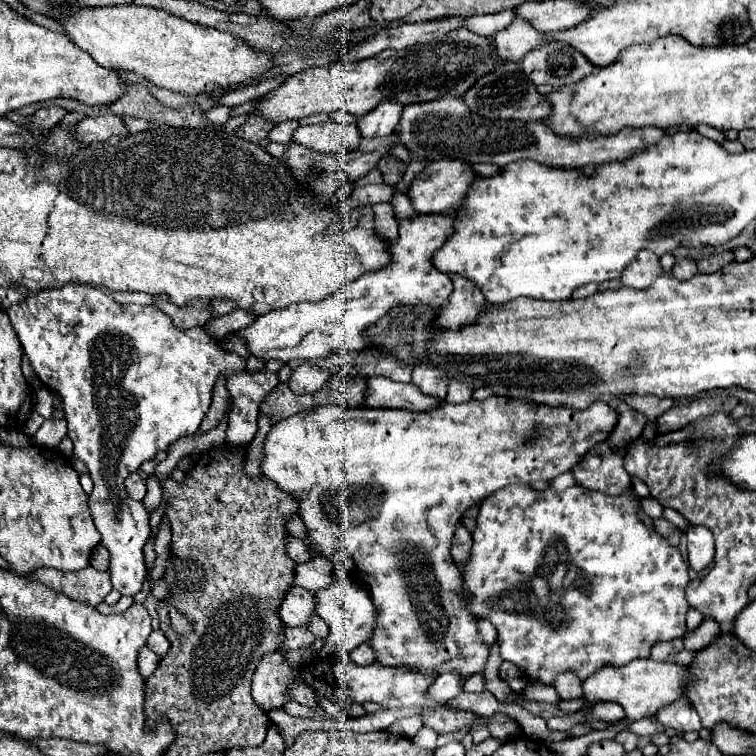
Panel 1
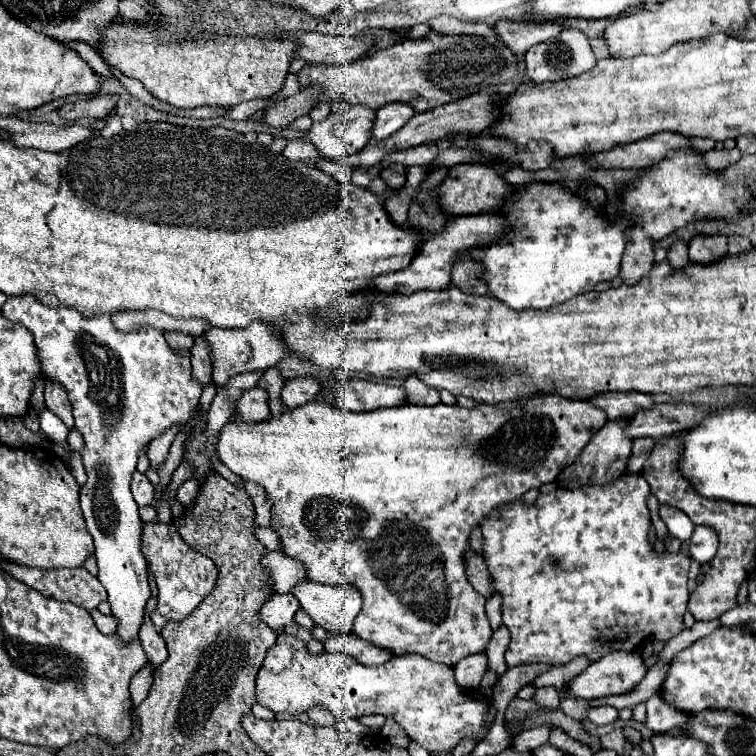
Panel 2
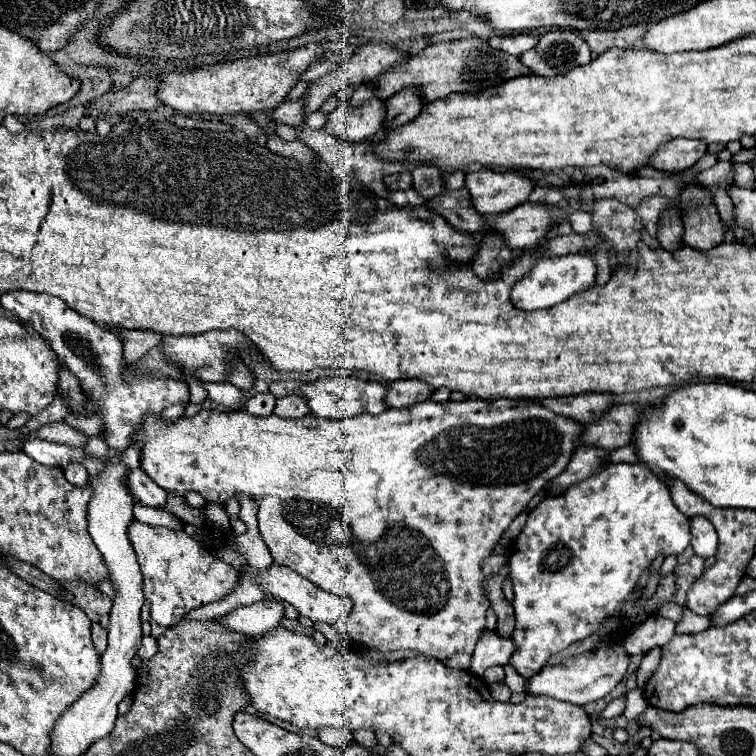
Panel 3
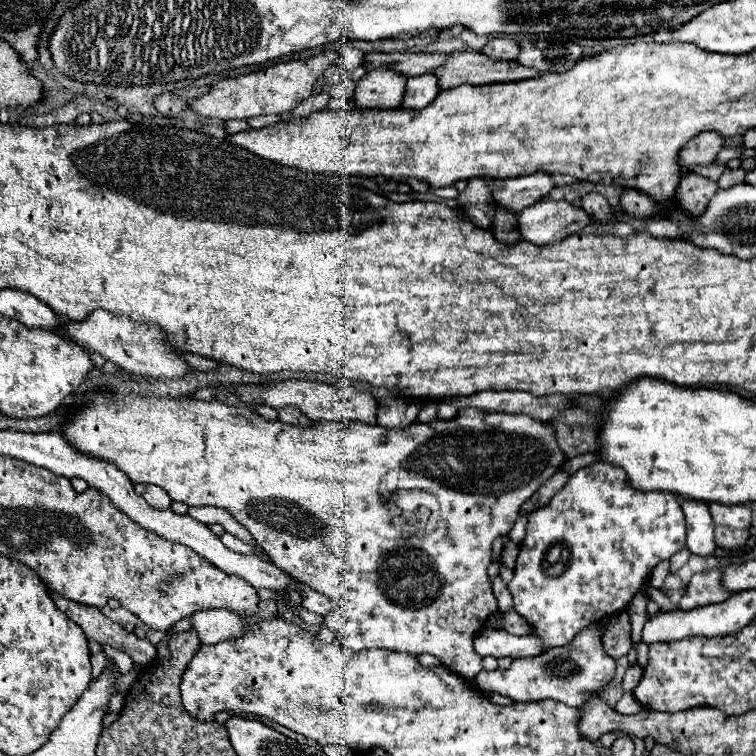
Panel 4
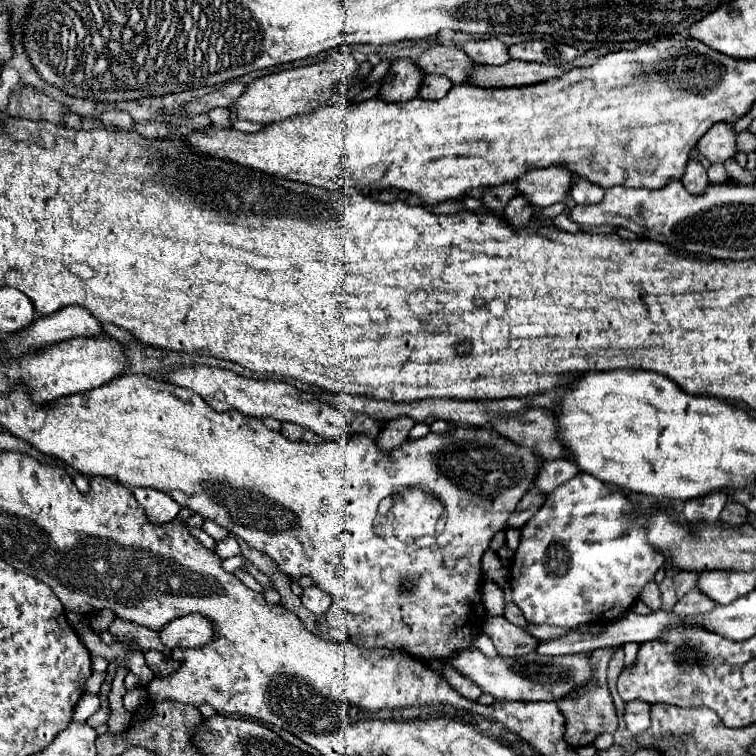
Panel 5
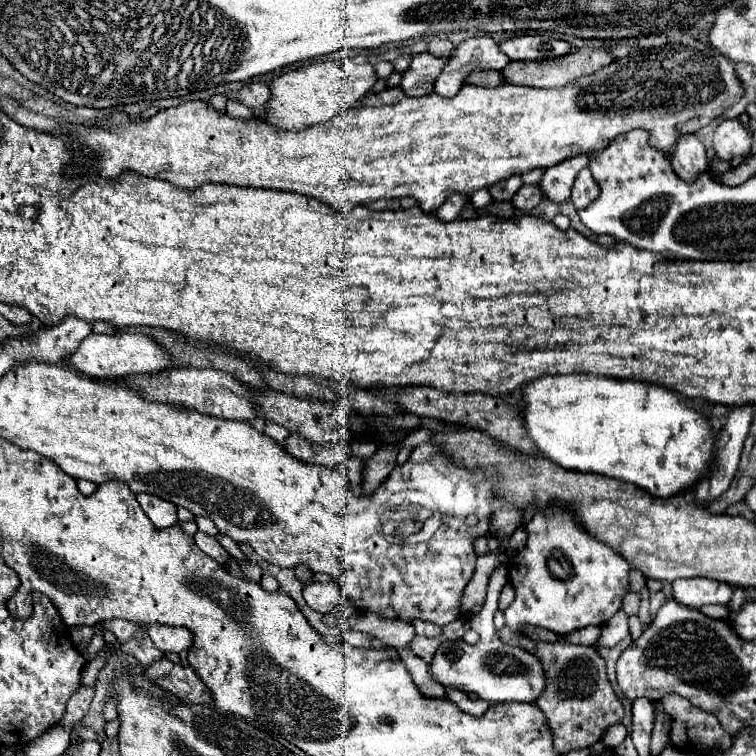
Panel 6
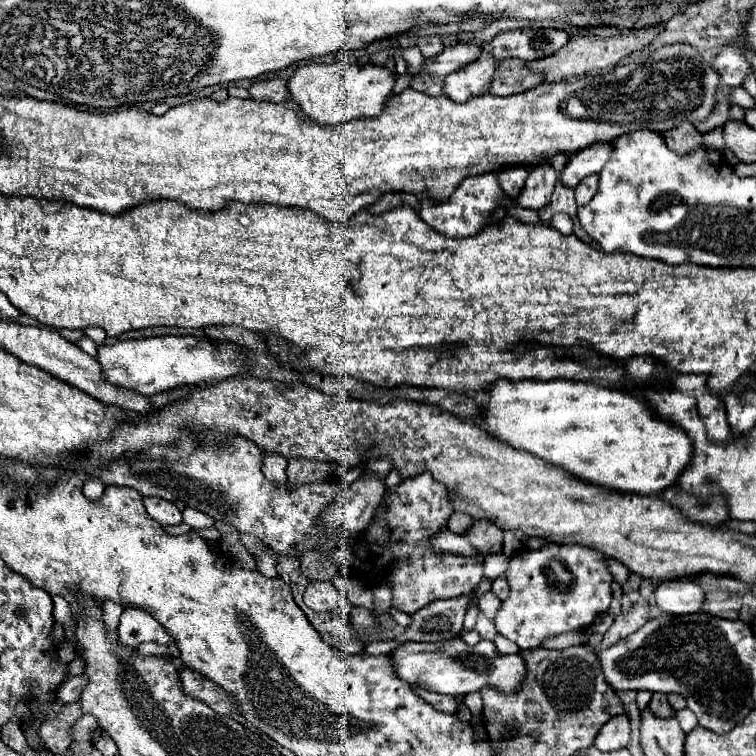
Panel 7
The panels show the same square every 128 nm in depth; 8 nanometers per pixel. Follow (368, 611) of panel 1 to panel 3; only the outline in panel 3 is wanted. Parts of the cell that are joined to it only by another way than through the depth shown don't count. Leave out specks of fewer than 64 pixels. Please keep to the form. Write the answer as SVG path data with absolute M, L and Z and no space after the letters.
M270 564L266 570L258 570L254 574L254 580L258 582L258 586L264 592L272 594L274 598L280 598L280 600L290 602L302 616L310 618L312 622L328 622L328 624L334 624L338 618L352 614L352 600L348 600L344 596L330 594L330 592L318 588L316 584L312 584L310 580L306 580L304 576L300 576L298 572L294 572L294 570L286 568L286 566Z

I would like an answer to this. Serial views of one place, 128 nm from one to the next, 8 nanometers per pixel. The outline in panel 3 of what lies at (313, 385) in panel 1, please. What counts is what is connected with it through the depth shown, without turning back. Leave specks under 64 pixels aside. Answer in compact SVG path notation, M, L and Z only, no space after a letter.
M296 394L276 400L276 408L274 408L274 414L280 418L304 418L308 412L310 412L310 408L308 408L306 400Z

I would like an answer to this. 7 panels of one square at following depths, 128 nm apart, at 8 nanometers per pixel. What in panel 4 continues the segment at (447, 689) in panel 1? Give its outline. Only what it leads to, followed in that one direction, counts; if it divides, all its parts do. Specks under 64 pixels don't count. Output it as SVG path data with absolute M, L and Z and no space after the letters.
M486 626L474 640L474 648L480 656L510 656L510 658L526 658L526 656L540 656L546 652L544 644L538 636L512 636L504 630L496 630Z

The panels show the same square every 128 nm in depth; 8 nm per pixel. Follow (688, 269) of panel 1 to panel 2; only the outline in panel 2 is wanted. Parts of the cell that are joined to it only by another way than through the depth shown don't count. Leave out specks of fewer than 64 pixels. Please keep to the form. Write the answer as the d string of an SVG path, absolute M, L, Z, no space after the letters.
M676 240L670 250L668 250L668 262L674 266L674 268L684 268L684 264L688 264L688 246L684 240Z

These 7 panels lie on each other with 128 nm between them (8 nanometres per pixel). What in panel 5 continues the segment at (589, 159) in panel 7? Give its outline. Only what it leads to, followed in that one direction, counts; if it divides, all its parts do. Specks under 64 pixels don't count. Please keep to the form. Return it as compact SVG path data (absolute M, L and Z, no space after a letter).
M554 164L552 168L538 168L516 180L518 192L530 200L530 204L546 208L564 200L570 192L572 172L564 164Z

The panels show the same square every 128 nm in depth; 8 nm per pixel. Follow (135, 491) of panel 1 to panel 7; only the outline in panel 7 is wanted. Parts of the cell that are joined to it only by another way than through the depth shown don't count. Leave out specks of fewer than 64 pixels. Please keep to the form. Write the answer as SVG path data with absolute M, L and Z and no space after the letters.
M144 498L144 508L162 526L182 524L182 512L164 498Z

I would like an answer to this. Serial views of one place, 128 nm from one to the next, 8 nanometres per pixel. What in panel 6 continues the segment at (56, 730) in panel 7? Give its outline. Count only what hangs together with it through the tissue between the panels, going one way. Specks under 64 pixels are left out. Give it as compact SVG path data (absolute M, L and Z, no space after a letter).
M80 688L66 704L66 712L62 716L62 720L58 722L58 726L66 726L66 728L72 728L76 726L88 712L88 706L92 702L92 696L94 696L94 688Z

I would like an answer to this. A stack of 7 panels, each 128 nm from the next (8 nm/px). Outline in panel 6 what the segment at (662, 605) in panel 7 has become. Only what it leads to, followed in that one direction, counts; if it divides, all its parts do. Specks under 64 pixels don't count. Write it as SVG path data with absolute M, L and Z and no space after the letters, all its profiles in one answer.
M708 578L676 580L672 584L672 600L686 608L702 608L706 604L728 604L732 596L730 584L716 584Z

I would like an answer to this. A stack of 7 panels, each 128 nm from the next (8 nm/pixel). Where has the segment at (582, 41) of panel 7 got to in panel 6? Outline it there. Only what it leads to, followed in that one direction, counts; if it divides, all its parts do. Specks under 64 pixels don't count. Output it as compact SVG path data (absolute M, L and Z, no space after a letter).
M578 48L564 56L552 58L552 60L536 60L536 62L510 62L502 74L510 84L520 86L534 86L534 88L558 88L574 82L578 76L594 74L600 68L612 64L612 52L608 48Z

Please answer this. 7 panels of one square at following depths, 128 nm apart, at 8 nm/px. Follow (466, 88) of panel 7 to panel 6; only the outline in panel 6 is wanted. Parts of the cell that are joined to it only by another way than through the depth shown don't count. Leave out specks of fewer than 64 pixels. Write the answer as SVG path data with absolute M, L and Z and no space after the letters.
M476 36L462 42L450 62L444 66L440 78L434 82L434 92L444 98L454 98L466 84L466 76L474 70L502 70L510 62L490 36Z

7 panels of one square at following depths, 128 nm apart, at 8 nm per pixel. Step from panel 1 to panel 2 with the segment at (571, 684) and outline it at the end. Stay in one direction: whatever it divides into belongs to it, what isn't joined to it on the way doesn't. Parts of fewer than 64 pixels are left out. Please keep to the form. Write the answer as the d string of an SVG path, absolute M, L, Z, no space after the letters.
M585 656L576 657L568 664L554 667L554 670L550 670L550 672L538 676L538 678L532 682L532 686L534 686L534 688L554 686L562 696L566 696L566 692L564 692L566 684L580 674L580 672L583 672L589 665L590 662Z

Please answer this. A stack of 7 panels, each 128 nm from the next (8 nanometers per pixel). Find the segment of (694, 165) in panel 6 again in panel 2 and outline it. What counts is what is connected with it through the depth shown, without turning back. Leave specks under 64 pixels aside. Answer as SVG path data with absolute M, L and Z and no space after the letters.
M696 234L690 240L690 260L704 264L704 262L716 262L728 252L726 236L704 236Z

